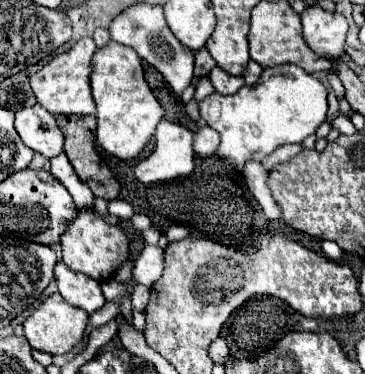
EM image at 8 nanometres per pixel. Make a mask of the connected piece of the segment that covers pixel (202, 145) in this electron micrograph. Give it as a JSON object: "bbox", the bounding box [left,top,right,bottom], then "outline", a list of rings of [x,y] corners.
{"bbox":[194,125,218,157],"outline":[[[204,125],[194,133],[194,151],[198,155],[202,155],[202,157],[214,155],[216,153],[216,145],[218,145],[218,133],[212,127]]]}

